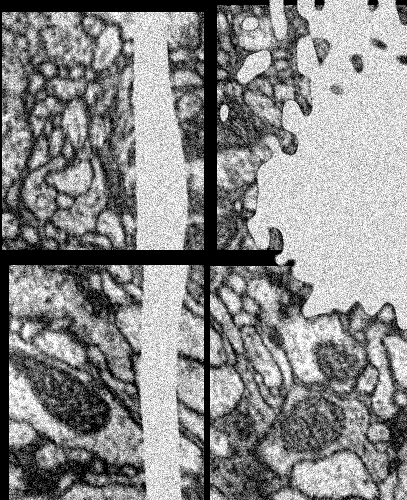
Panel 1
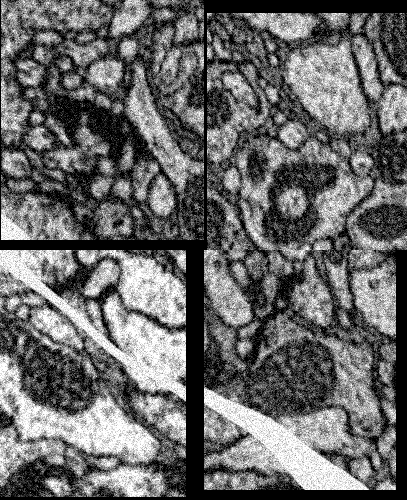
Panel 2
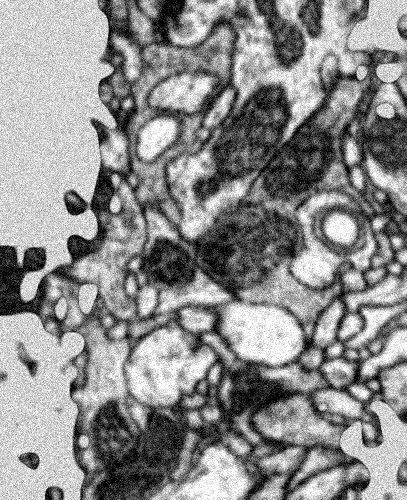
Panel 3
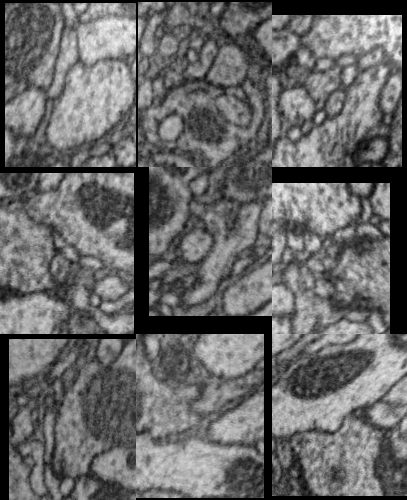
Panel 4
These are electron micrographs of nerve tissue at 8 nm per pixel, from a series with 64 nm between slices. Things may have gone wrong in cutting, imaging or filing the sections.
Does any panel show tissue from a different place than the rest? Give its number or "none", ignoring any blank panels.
3

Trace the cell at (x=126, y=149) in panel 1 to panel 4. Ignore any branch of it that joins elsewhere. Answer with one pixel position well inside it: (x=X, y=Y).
(x=207, y=137)

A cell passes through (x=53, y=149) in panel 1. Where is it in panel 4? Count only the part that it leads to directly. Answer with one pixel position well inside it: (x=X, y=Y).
(x=334, y=103)

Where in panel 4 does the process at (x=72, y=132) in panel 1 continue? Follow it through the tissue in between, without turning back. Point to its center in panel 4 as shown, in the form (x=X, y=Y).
(x=296, y=106)

